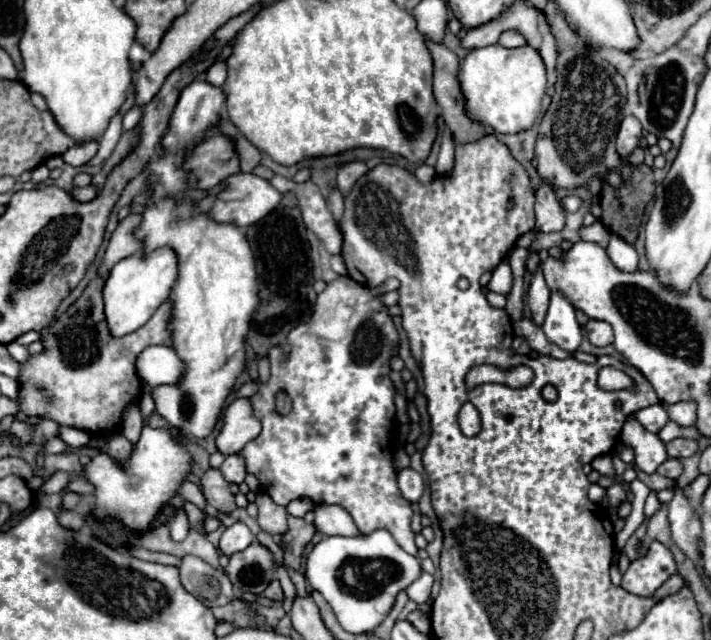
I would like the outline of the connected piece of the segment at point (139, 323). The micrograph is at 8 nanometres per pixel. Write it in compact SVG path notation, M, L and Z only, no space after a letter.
M167 247L149 253L147 259L143 259L141 255L131 255L113 265L103 285L103 301L105 301L105 317L109 333L113 337L123 337L143 327L149 321L149 317L157 311L157 307L169 297L175 281L177 281L177 257Z

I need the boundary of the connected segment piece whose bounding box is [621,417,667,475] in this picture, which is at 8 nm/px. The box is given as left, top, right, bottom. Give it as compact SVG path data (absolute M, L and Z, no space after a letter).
M629 417L621 431L621 441L635 449L635 465L645 473L655 473L661 463L667 461L665 443L655 435L643 429L643 425Z

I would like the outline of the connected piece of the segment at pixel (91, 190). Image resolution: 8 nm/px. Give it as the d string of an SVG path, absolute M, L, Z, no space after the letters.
M93 183L87 187L77 187L77 189L73 189L73 197L77 201L93 201L97 197L97 187Z

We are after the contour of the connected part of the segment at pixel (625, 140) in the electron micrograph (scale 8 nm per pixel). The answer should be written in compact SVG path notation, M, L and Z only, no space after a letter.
M625 117L617 133L617 153L627 159L639 147L639 139L641 139L641 123L635 117Z

